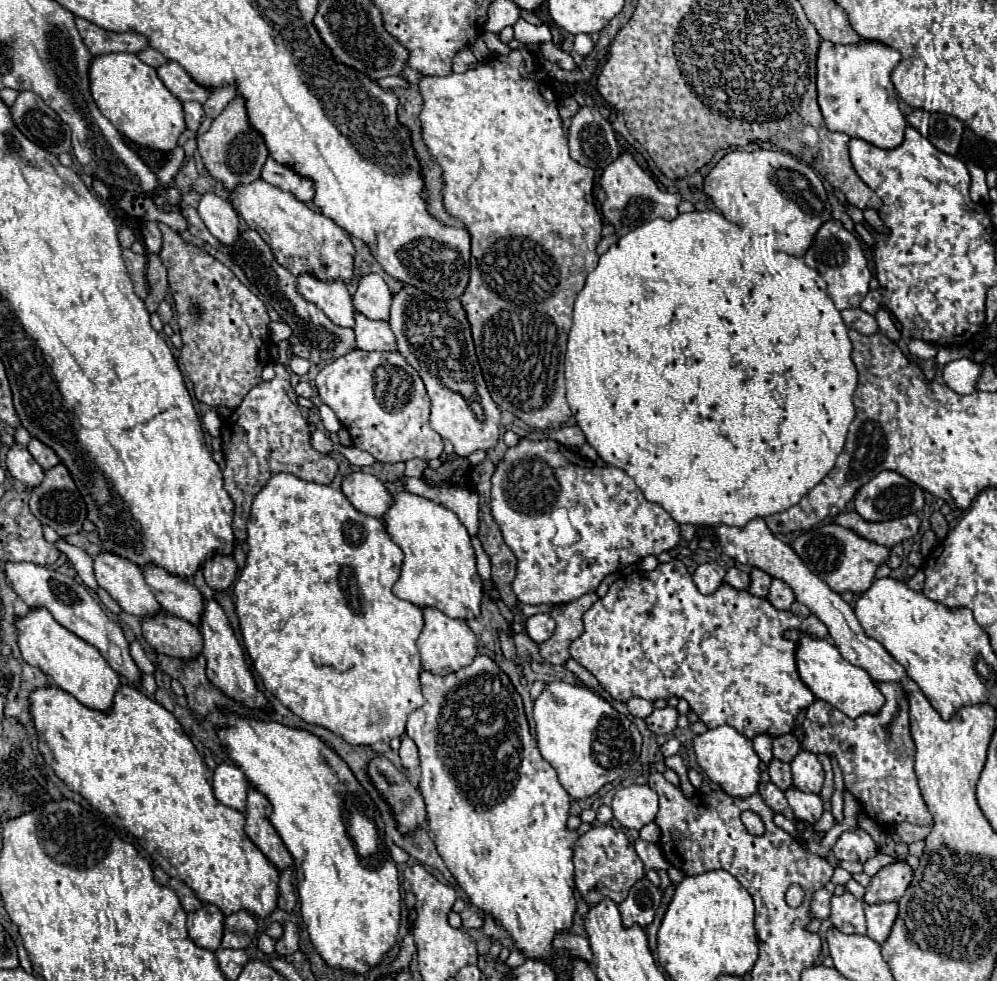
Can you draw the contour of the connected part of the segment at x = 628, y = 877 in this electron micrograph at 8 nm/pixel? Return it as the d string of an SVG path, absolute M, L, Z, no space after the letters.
M611 825L603 827L591 827L587 833L583 833L575 843L575 885L585 903L597 905L603 899L611 899L617 905L627 899L627 893L635 881L645 877L645 869L641 859L637 857L635 849L631 847L627 835Z

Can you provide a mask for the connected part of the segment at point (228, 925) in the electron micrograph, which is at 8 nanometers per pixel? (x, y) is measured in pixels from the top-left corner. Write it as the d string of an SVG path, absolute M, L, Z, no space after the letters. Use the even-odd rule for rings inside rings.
M237 911L225 917L221 949L246 949L255 937L257 937L257 923L251 913Z

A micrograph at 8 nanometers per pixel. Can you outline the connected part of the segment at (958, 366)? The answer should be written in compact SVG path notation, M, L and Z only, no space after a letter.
M955 359L943 367L943 381L957 393L973 393L979 373L981 363L973 363L969 359Z

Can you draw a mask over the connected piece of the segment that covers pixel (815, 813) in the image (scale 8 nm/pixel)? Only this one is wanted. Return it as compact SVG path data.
M791 787L791 789L785 791L785 797L787 797L787 801L789 801L789 805L791 805L791 809L793 809L793 813L799 821L805 821L805 823L813 825L821 819L823 801L821 801L819 795L803 793L803 791Z

